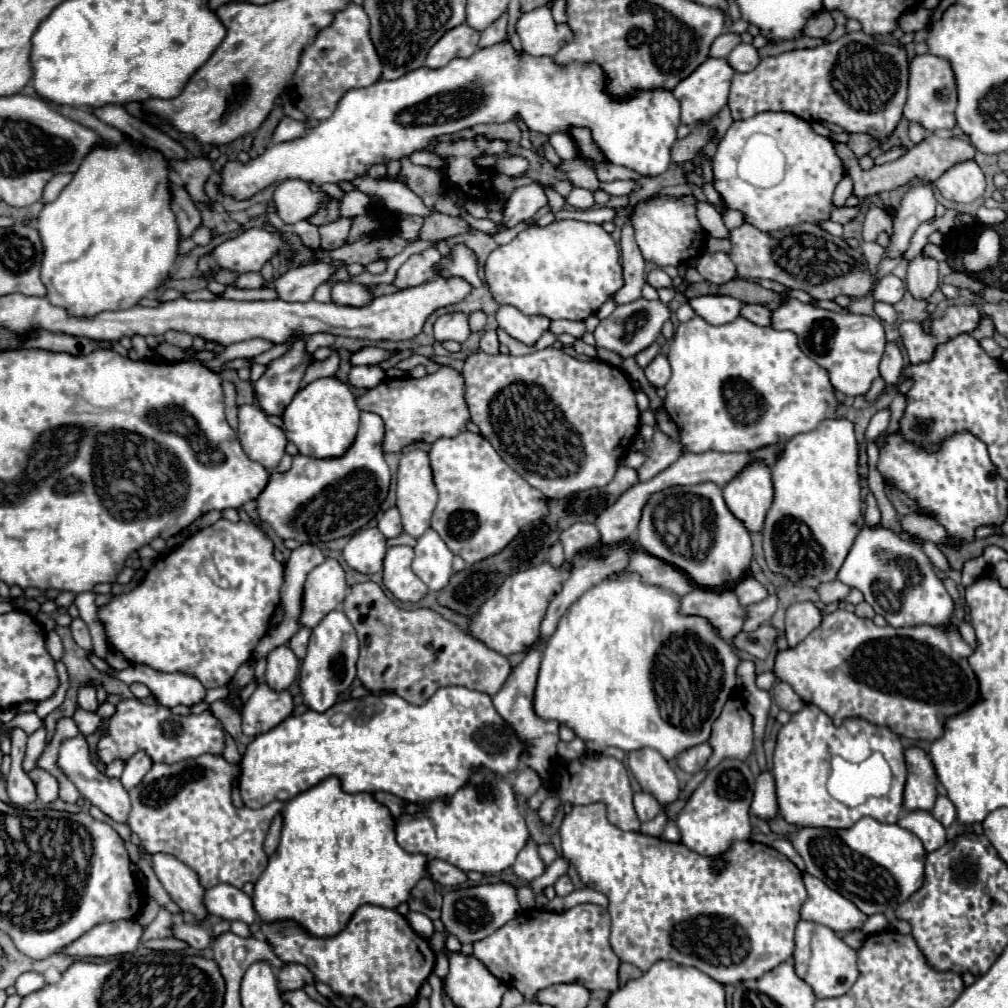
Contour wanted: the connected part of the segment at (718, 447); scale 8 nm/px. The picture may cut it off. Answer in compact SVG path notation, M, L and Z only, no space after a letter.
M696 316L690 322L678 324L672 336L672 350L668 346L666 358L672 376L666 384L668 396L664 408L680 428L680 438L690 452L752 452L786 442L800 432L810 432L824 418L836 416L838 402L828 372L800 350L796 334L788 330L762 328L746 318L736 318L736 322L728 326L712 326Z

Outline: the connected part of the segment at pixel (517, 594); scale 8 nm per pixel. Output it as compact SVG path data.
M546 560L538 566L508 576L494 592L494 596L480 606L478 614L470 618L468 632L476 640L484 642L488 648L504 656L528 650L540 638L540 622L546 614L552 596L562 588L564 580L570 576L570 566L570 562L564 562L562 566L552 566Z

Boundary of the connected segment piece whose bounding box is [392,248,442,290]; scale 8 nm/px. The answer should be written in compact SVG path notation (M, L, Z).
M428 248L420 254L412 254L396 272L394 286L400 290L420 286L432 278L432 270L436 270L436 262L440 262L442 254L436 248Z

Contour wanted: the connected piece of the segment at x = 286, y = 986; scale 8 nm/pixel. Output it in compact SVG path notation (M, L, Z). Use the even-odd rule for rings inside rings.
M284 964L278 970L278 990L280 992L290 992L290 990L300 990L304 984L314 984L314 976L306 966L300 964Z

